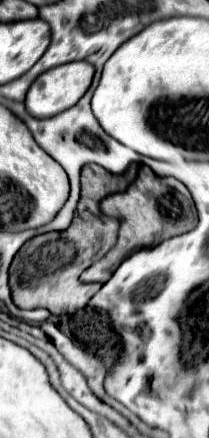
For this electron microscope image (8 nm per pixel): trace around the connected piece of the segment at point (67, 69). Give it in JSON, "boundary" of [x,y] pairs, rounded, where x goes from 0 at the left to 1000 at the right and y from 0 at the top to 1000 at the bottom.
{"boundary":[[[325,142],[297,151],[268,151],[249,160],[220,160],[211,169],[191,169],[163,192],[144,196],[134,215],[124,215],[124,251],[134,260],[153,260],[163,269],[239,269],[258,260],[287,260],[325,247],[344,247],[421,205],[431,187],[450,174],[450,151],[421,142]]]}

